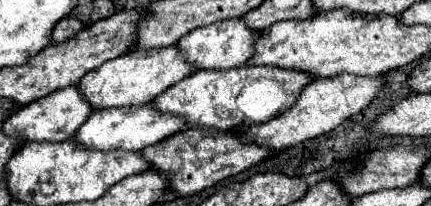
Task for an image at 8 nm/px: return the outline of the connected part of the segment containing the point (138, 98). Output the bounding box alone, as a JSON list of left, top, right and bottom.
[77,45,193,109]

